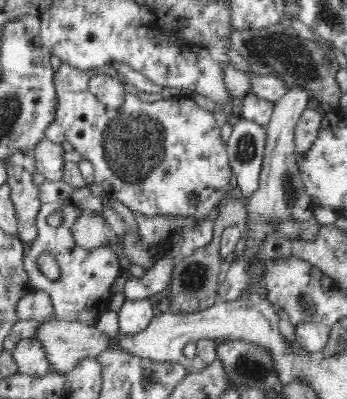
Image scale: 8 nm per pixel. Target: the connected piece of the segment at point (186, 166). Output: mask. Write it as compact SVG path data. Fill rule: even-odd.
M62 63L55 73L54 84L56 102L53 120L64 130L65 140L72 144L81 160L93 166L96 186L100 186L111 198L116 198L136 219L150 221L168 214L184 217L195 215L202 220L215 215L219 200L229 189L231 167L227 149L220 138L220 126L212 112L196 105L191 96L181 95L147 103L140 99L141 91L116 68L83 71ZM100 74L115 76L124 87L124 102L115 110L103 105L90 92L91 78Z

